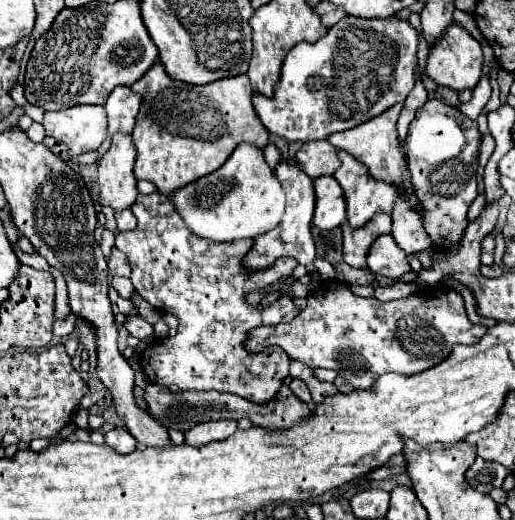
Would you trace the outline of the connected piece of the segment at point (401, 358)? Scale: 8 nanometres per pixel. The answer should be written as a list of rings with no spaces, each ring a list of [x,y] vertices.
[[[329,280],[321,284],[307,300],[307,308],[303,308],[293,322],[277,326],[259,326],[251,330],[247,348],[251,352],[261,352],[267,346],[281,346],[291,360],[303,362],[309,368],[331,368],[357,390],[369,390],[369,386],[375,384],[377,378],[385,372],[411,376],[429,370],[437,366],[443,358],[447,358],[455,344],[475,344],[487,332],[485,326],[471,324],[465,312],[463,296],[455,290],[427,288],[425,292],[401,300],[379,302],[375,298],[359,298],[349,290],[349,286]]]

